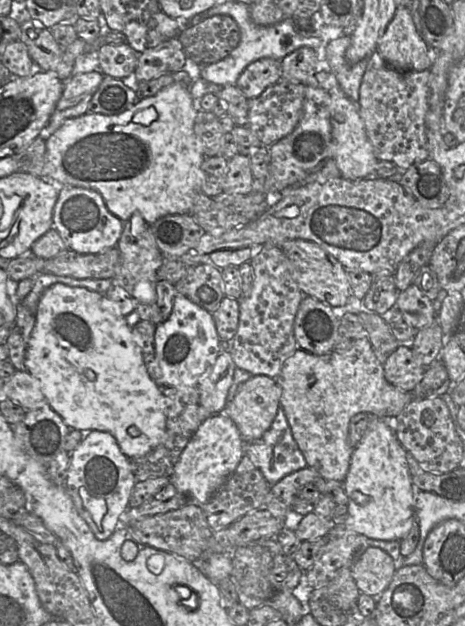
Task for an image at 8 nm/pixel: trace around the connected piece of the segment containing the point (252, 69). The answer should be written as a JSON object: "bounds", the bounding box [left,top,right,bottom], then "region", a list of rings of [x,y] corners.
{"bounds":[236,58,282,99],"region":[[[261,58],[250,63],[240,74],[236,86],[248,99],[258,97],[282,77],[281,61]]]}

